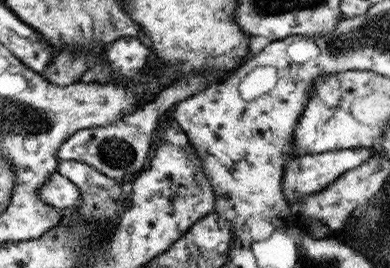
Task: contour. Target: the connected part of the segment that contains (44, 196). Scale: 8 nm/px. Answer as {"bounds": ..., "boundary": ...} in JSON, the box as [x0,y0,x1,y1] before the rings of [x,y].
{"bounds":[39,172,81,208],"boundary":[[[58,172],[50,174],[49,180],[39,188],[39,197],[43,203],[55,208],[67,208],[81,202],[81,193],[73,182]]]}

